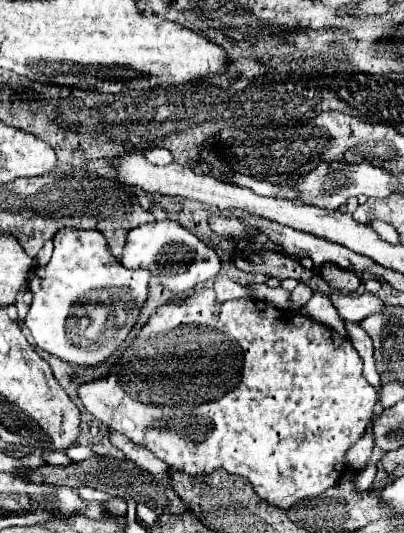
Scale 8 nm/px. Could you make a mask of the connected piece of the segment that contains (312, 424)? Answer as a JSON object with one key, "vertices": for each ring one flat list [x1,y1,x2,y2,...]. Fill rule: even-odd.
{"vertices":[[203,288,203,290,197,290,187,302,183,302,179,306,175,306,175,304,159,306,149,316,149,320,141,328,141,332,133,340,129,340,119,362,115,362,115,366,107,372,107,376,93,380,93,382,83,382,77,388,79,400,83,402,85,410,89,414,93,414,103,426,117,430,123,436,127,436,129,440,133,440,135,444,149,448,157,458,167,462,171,468,177,468,189,476,213,472,215,468,223,468,229,474,237,474,237,476,247,478,251,482,251,486,255,488,255,492,259,494,259,498,267,500,269,504,273,504,281,510,287,510,293,502,297,502,301,498,317,496,341,480,341,476,345,474,343,456,363,436,363,432,373,416,373,408,377,402,377,390,371,384,367,384,367,380,363,378,363,374,361,374,363,360,359,358,353,344,347,342,345,336,331,330,329,326,319,324,305,314,281,310,281,308,275,308,275,306,261,302,261,300,243,300,243,298,229,300,229,302,221,304,217,314,215,314,215,304,217,304,215,292,211,288]]}

